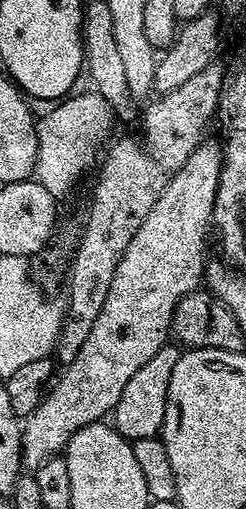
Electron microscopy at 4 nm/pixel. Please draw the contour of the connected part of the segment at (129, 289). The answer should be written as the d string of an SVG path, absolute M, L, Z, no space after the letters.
M200 142L194 150L189 154L189 158L185 158L185 166L181 166L181 170L177 170L177 174L171 177L171 180L165 186L165 190L161 194L161 198L157 198L157 202L153 206L153 210L149 210L149 215L145 218L145 222L141 222L141 227L137 230L137 234L133 234L133 239L129 242L125 254L121 254L121 262L117 262L117 274L113 274L113 282L109 286L109 294L105 294L105 306L101 306L101 314L97 314L97 320L93 322L93 326L89 330L89 338L85 338L85 346L81 346L81 350L77 350L77 358L73 358L64 368L63 373L58 373L57 379L46 389L45 395L39 401L35 411L29 413L22 421L22 467L27 470L37 470L42 464L46 464L48 460L54 460L66 449L67 443L73 438L73 434L77 434L77 430L81 430L90 424L98 424L104 419L106 414L114 413L117 402L121 398L121 390L125 390L125 385L129 383L129 378L133 378L133 374L137 374L137 370L141 370L141 366L145 366L145 362L149 362L149 358L153 358L157 354L157 350L161 350L169 340L171 331L171 315L175 309L175 304L186 292L194 292L200 287L201 275L204 269L203 260L203 234L207 230L213 220L215 210L215 194L219 189L219 175L223 169L223 148L220 145L207 144L208 142Z

